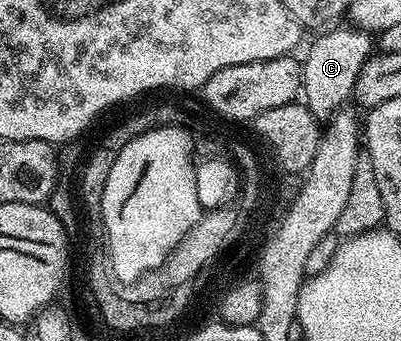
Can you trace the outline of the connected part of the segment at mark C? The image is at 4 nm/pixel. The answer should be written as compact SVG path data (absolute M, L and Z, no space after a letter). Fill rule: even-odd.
M356 27L348 28L330 28L325 31L330 31L330 33L323 34L310 47L309 54L303 57L301 70L303 103L309 108L311 115L321 123L328 122L329 118L344 106L341 104L353 97L353 87L357 82L357 75L375 49L375 41L370 34Z

